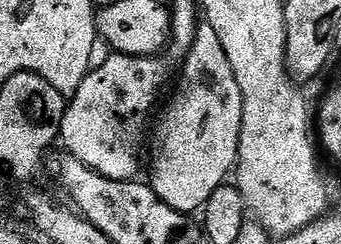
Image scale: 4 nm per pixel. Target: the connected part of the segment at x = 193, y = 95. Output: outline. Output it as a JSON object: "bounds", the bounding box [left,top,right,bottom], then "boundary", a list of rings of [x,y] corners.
{"bounds":[148,23,242,214],"boundary":[[[199,23],[196,38],[181,64],[178,89],[154,132],[154,157],[150,160],[148,183],[168,206],[178,212],[194,214],[197,208],[198,211],[205,209],[208,198],[212,198],[221,184],[227,183],[229,176],[226,175],[235,171],[242,133],[242,95],[240,82],[236,82],[236,74],[232,74],[232,62],[228,62],[228,54],[224,54],[224,46],[220,43],[220,34],[216,34],[210,24]]]}

